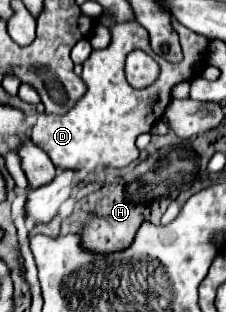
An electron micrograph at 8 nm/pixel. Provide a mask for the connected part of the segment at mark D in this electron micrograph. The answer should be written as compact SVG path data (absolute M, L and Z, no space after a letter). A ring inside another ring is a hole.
M175 19L173 23L175 29L179 31L181 45L185 49L183 63L173 65L161 59L159 55L153 55L149 45L149 35L137 21L111 27L111 37L113 37L111 45L107 49L93 51L89 59L83 63L81 79L87 85L85 95L63 115L47 115L47 113L37 115L37 123L31 129L31 141L49 155L55 167L93 173L97 167L123 169L139 159L139 149L135 145L135 139L141 133L149 133L151 125L163 117L163 107L167 107L167 103L171 101L169 95L171 87L191 77L191 65L203 61L203 53L207 47L207 37L189 31L187 27L179 25ZM133 49L145 51L161 67L159 79L144 89L135 89L125 81L123 63L127 53L131 53Z

